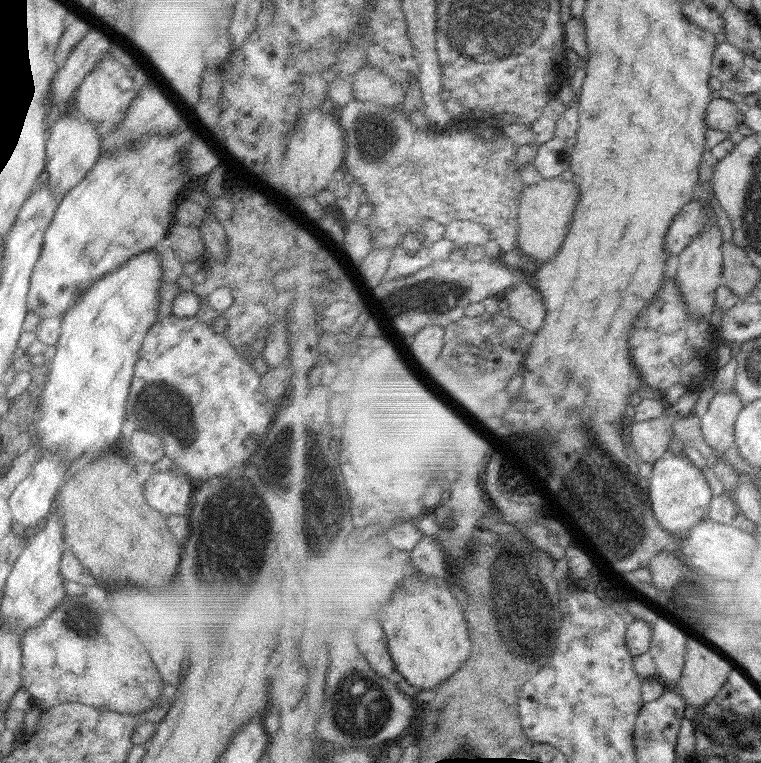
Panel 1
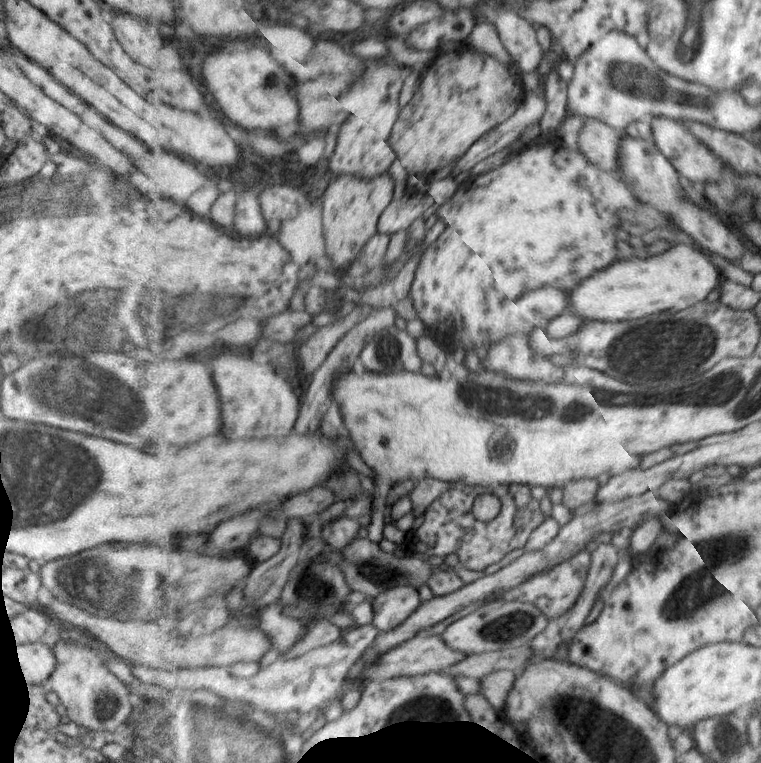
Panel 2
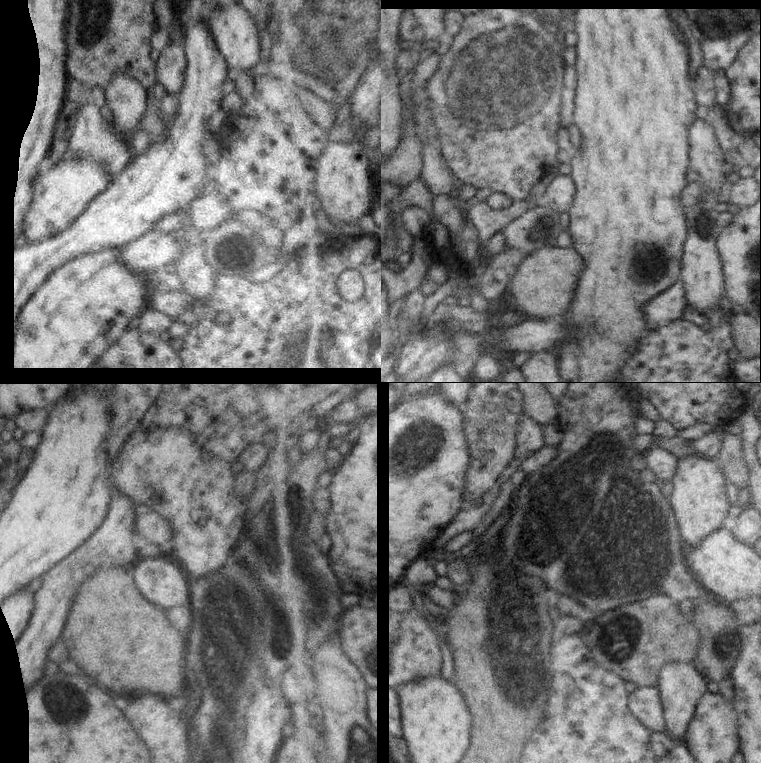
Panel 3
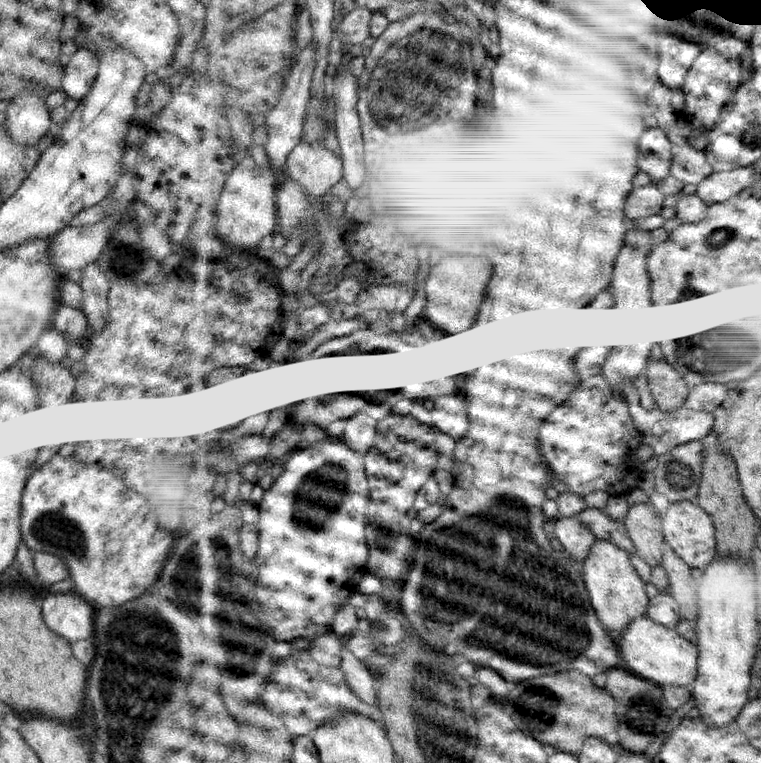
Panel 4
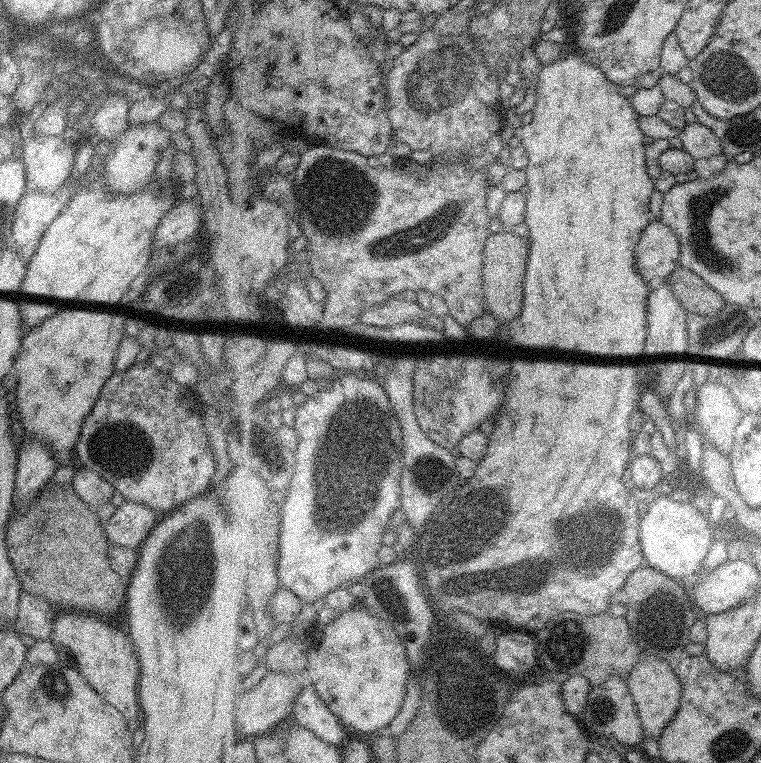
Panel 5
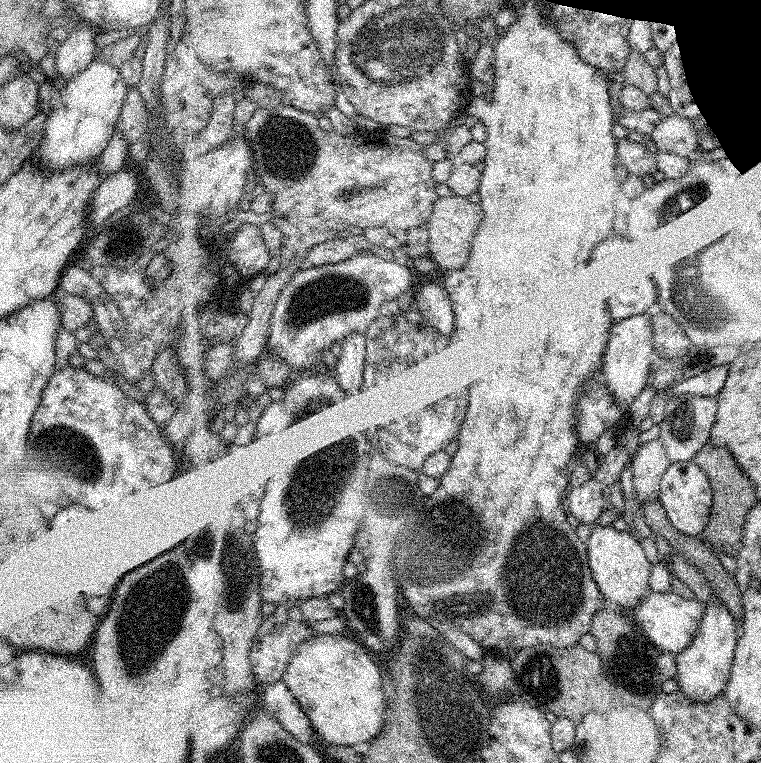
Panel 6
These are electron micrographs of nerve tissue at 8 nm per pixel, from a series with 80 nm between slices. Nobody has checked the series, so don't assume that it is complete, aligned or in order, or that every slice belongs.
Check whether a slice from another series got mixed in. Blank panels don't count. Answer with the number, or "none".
2

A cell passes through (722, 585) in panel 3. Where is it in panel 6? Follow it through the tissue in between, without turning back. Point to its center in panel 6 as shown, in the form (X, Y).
(669, 623)

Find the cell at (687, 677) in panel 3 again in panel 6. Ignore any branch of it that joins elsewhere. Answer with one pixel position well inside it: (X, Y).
(594, 745)

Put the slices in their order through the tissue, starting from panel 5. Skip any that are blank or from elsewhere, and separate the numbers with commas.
5, 6, 1, 4, 3

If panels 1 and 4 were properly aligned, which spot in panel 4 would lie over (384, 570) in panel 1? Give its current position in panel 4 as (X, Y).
(314, 689)

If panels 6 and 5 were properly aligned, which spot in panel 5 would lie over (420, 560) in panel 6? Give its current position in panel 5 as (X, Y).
(454, 544)

